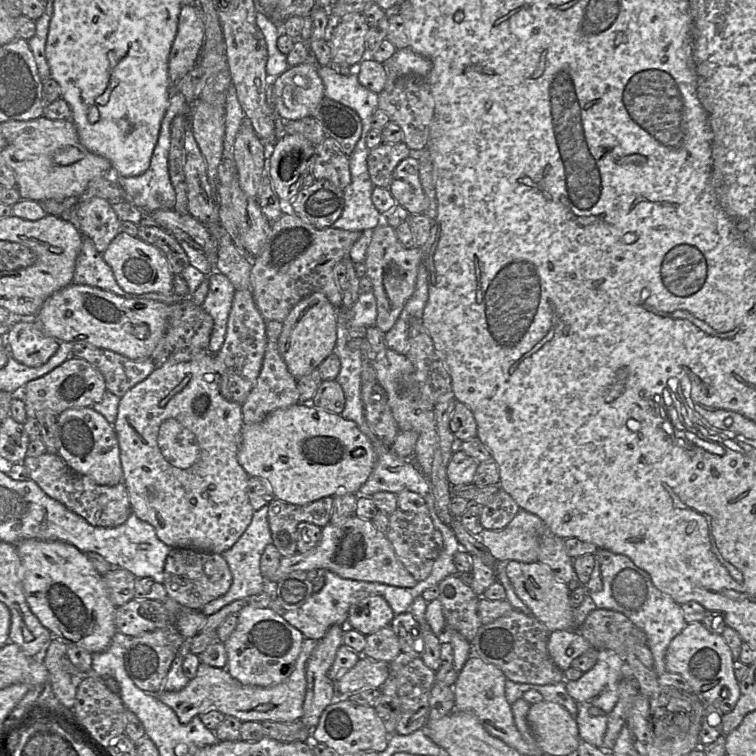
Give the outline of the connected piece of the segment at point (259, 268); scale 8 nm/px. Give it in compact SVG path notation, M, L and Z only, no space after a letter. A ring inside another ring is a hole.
M283 213L271 223L271 232L263 252L252 265L251 291L266 321L283 322L291 309L314 292L323 293L336 308L342 307L342 292L334 279L334 266L348 257L362 231L328 227L317 229L295 213Z

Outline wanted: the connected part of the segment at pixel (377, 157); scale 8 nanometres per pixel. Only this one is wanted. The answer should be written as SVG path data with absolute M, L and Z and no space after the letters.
M405 142L381 143L371 149L367 158L368 171L374 186L389 188L396 166L411 153Z

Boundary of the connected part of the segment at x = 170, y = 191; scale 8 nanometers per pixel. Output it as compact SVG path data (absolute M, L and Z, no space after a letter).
M172 91L169 106L161 122L159 136L153 150L149 168L138 176L115 176L116 181L125 192L124 201L150 213L159 209L173 209L175 207L176 192L169 174L170 126L174 117L185 113L188 108L189 105L186 98L180 92Z

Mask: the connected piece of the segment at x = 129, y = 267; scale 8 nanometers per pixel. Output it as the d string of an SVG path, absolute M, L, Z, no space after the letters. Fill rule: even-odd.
M119 232L107 249L103 259L111 267L118 285L127 293L144 294L149 292L170 293L173 291L173 276L164 253L156 246L137 236Z

